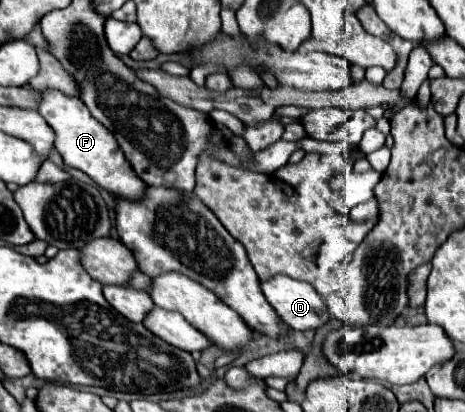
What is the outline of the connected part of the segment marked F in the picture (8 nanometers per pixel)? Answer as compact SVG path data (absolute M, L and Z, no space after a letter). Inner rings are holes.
M44 89L40 95L38 113L54 129L54 133L56 133L54 147L58 149L58 153L62 155L62 159L68 167L84 171L92 181L96 181L100 187L104 187L112 195L120 195L126 199L142 197L146 183L138 181L138 175L130 169L130 163L126 161L124 153L120 151L114 135L100 121L96 121L90 115L86 105L78 97L66 95L58 89Z

